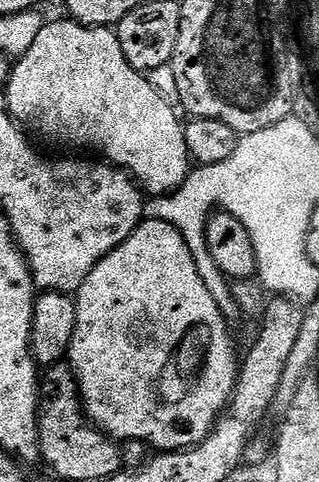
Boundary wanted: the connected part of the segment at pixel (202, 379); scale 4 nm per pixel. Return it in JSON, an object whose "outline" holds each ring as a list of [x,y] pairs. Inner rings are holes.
{"outline":[[[153,218],[141,221],[140,225],[136,227],[136,231],[118,249],[111,250],[88,273],[80,289],[75,291],[74,299],[77,312],[76,332],[66,358],[71,363],[73,372],[76,373],[76,383],[80,385],[80,401],[84,403],[84,413],[94,420],[95,425],[106,432],[114,430],[112,432],[117,439],[143,442],[153,451],[158,452],[158,444],[164,445],[164,440],[186,437],[188,426],[194,426],[194,422],[200,422],[202,412],[214,412],[215,418],[221,417],[216,404],[221,402],[223,406],[227,407],[235,393],[235,383],[238,378],[236,371],[238,350],[235,345],[229,350],[220,350],[220,342],[216,342],[216,338],[224,338],[230,333],[230,326],[224,313],[218,308],[218,304],[214,304],[214,296],[210,296],[210,292],[206,292],[206,284],[202,284],[202,276],[198,276],[194,256],[190,252],[190,248],[186,248],[186,240],[182,240],[178,228]]]}

